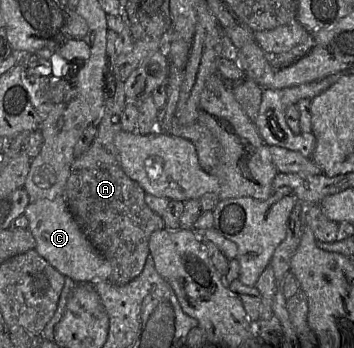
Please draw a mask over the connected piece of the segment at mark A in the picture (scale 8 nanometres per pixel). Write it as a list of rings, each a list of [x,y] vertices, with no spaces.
[[[113,30],[107,32],[107,64],[104,87],[105,106],[101,117],[96,123],[97,134],[90,148],[81,156],[76,157],[71,165],[64,192],[64,200],[73,218],[88,238],[92,246],[111,265],[112,273],[108,280],[118,286],[125,285],[138,277],[144,269],[149,256],[149,238],[154,231],[165,228],[162,216],[156,214],[145,202],[144,189],[123,171],[118,152],[115,147],[115,135],[122,130],[120,118],[127,99],[124,92],[124,82],[118,81],[113,75],[113,67],[117,58],[115,41],[118,33]]]

